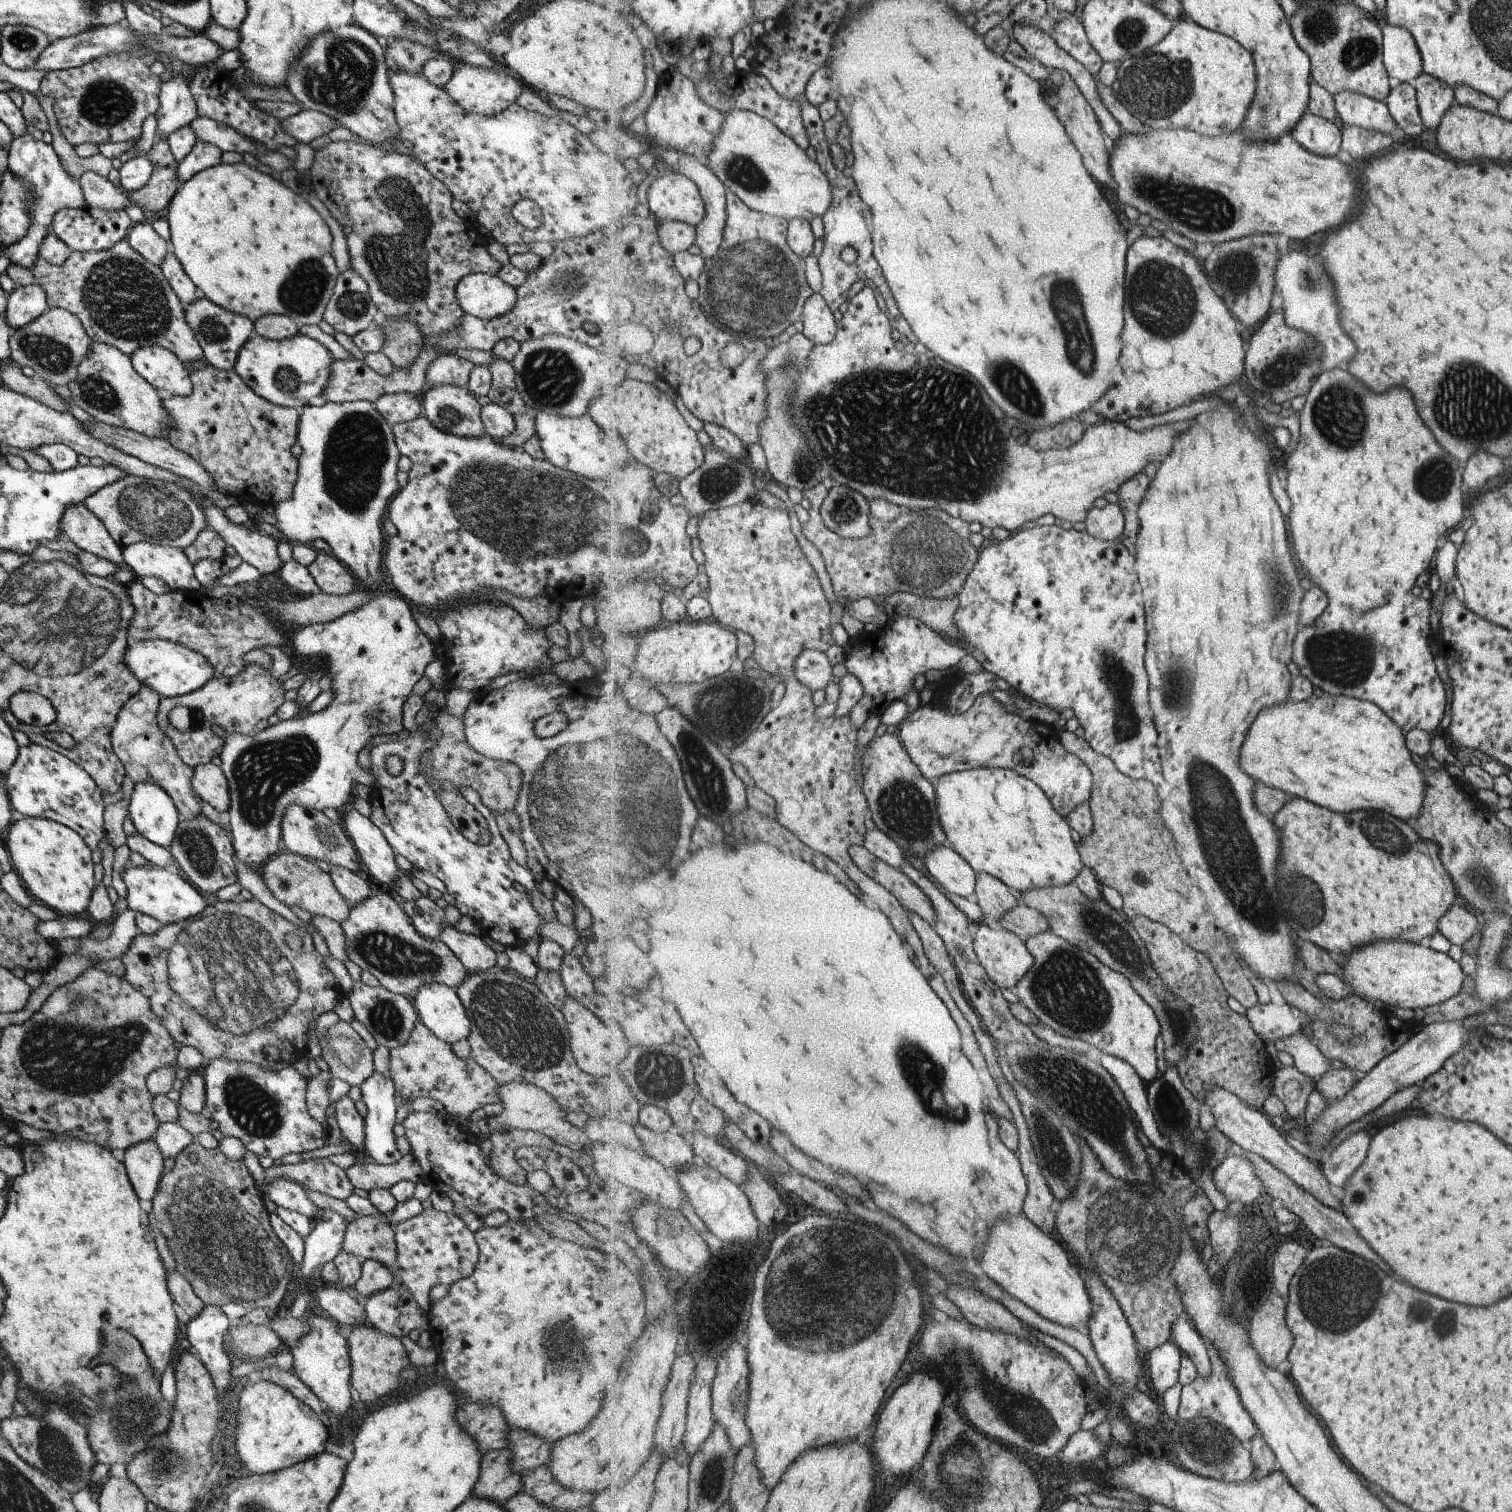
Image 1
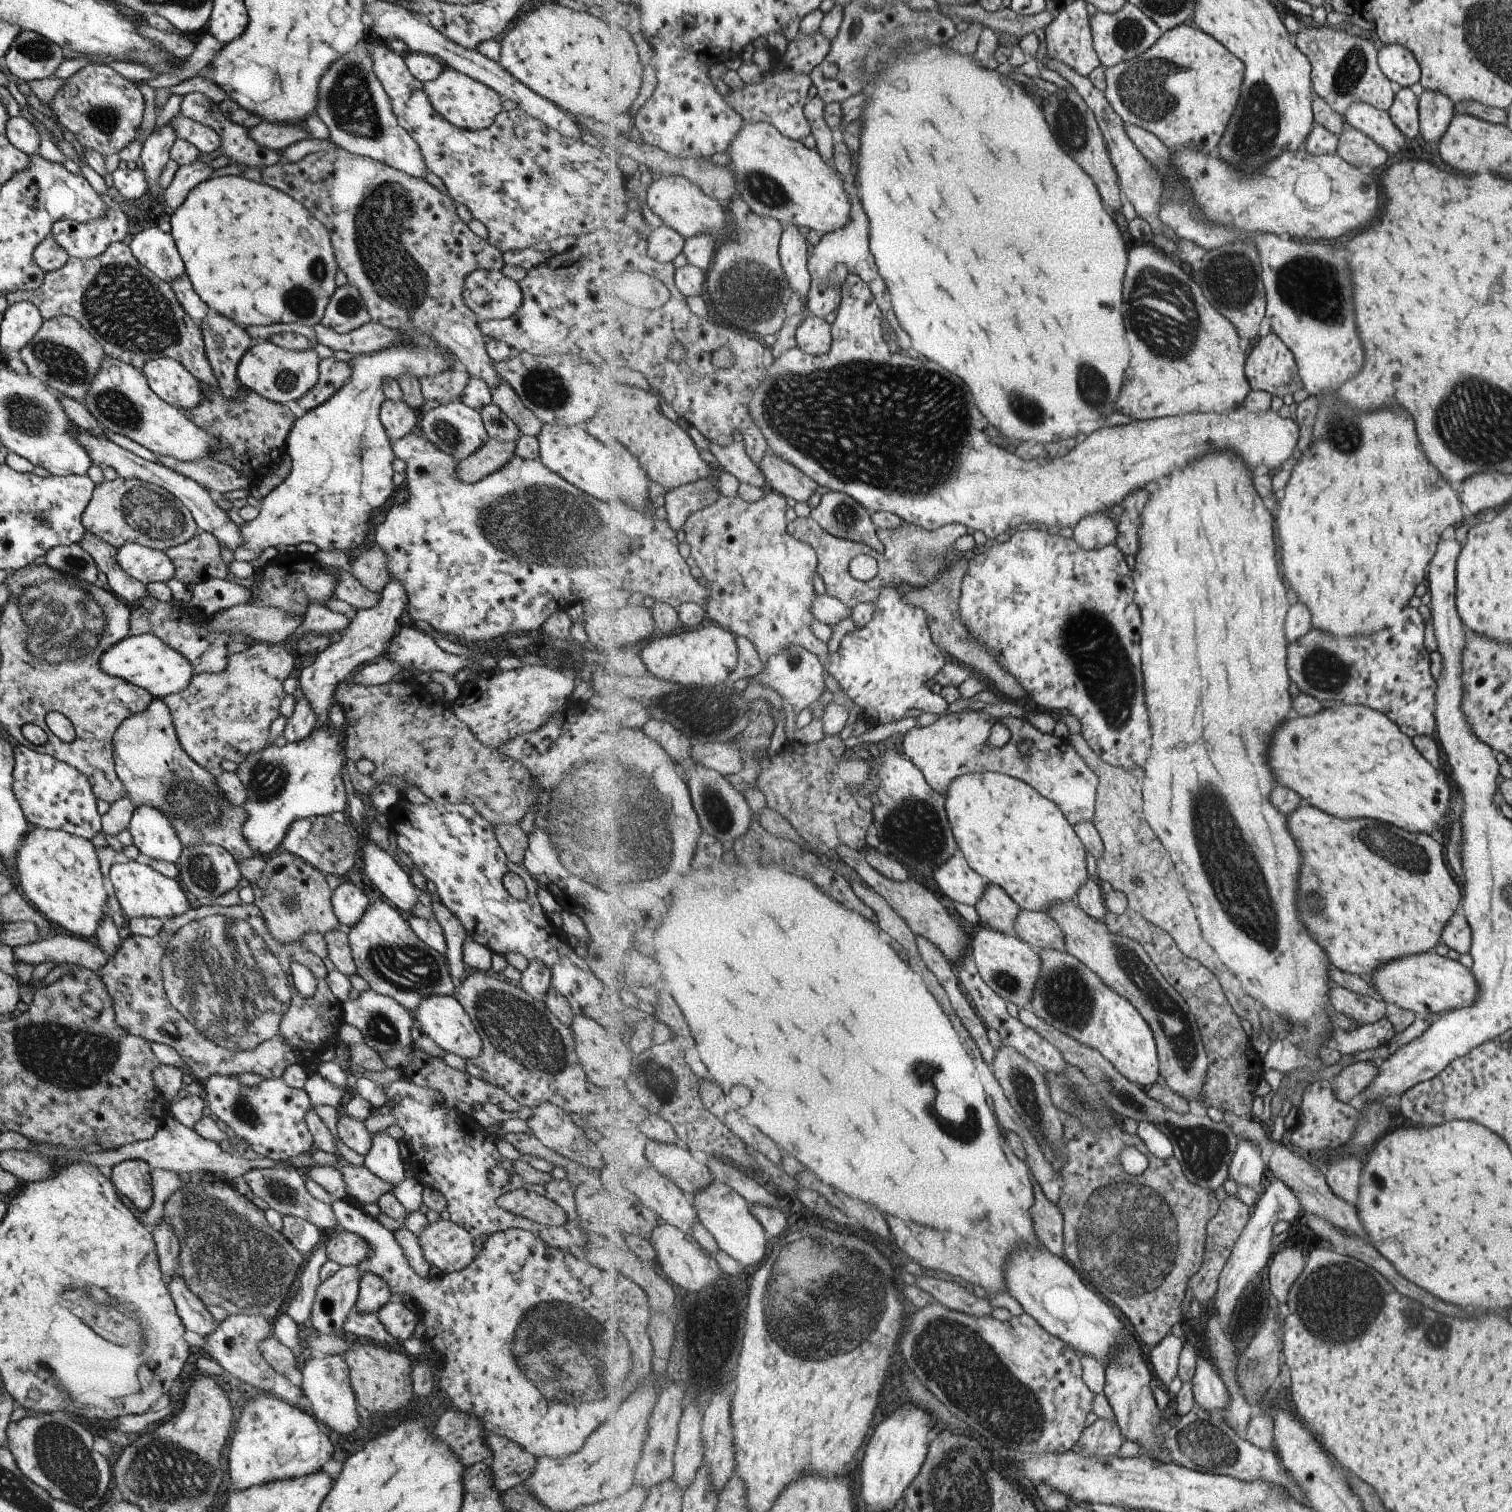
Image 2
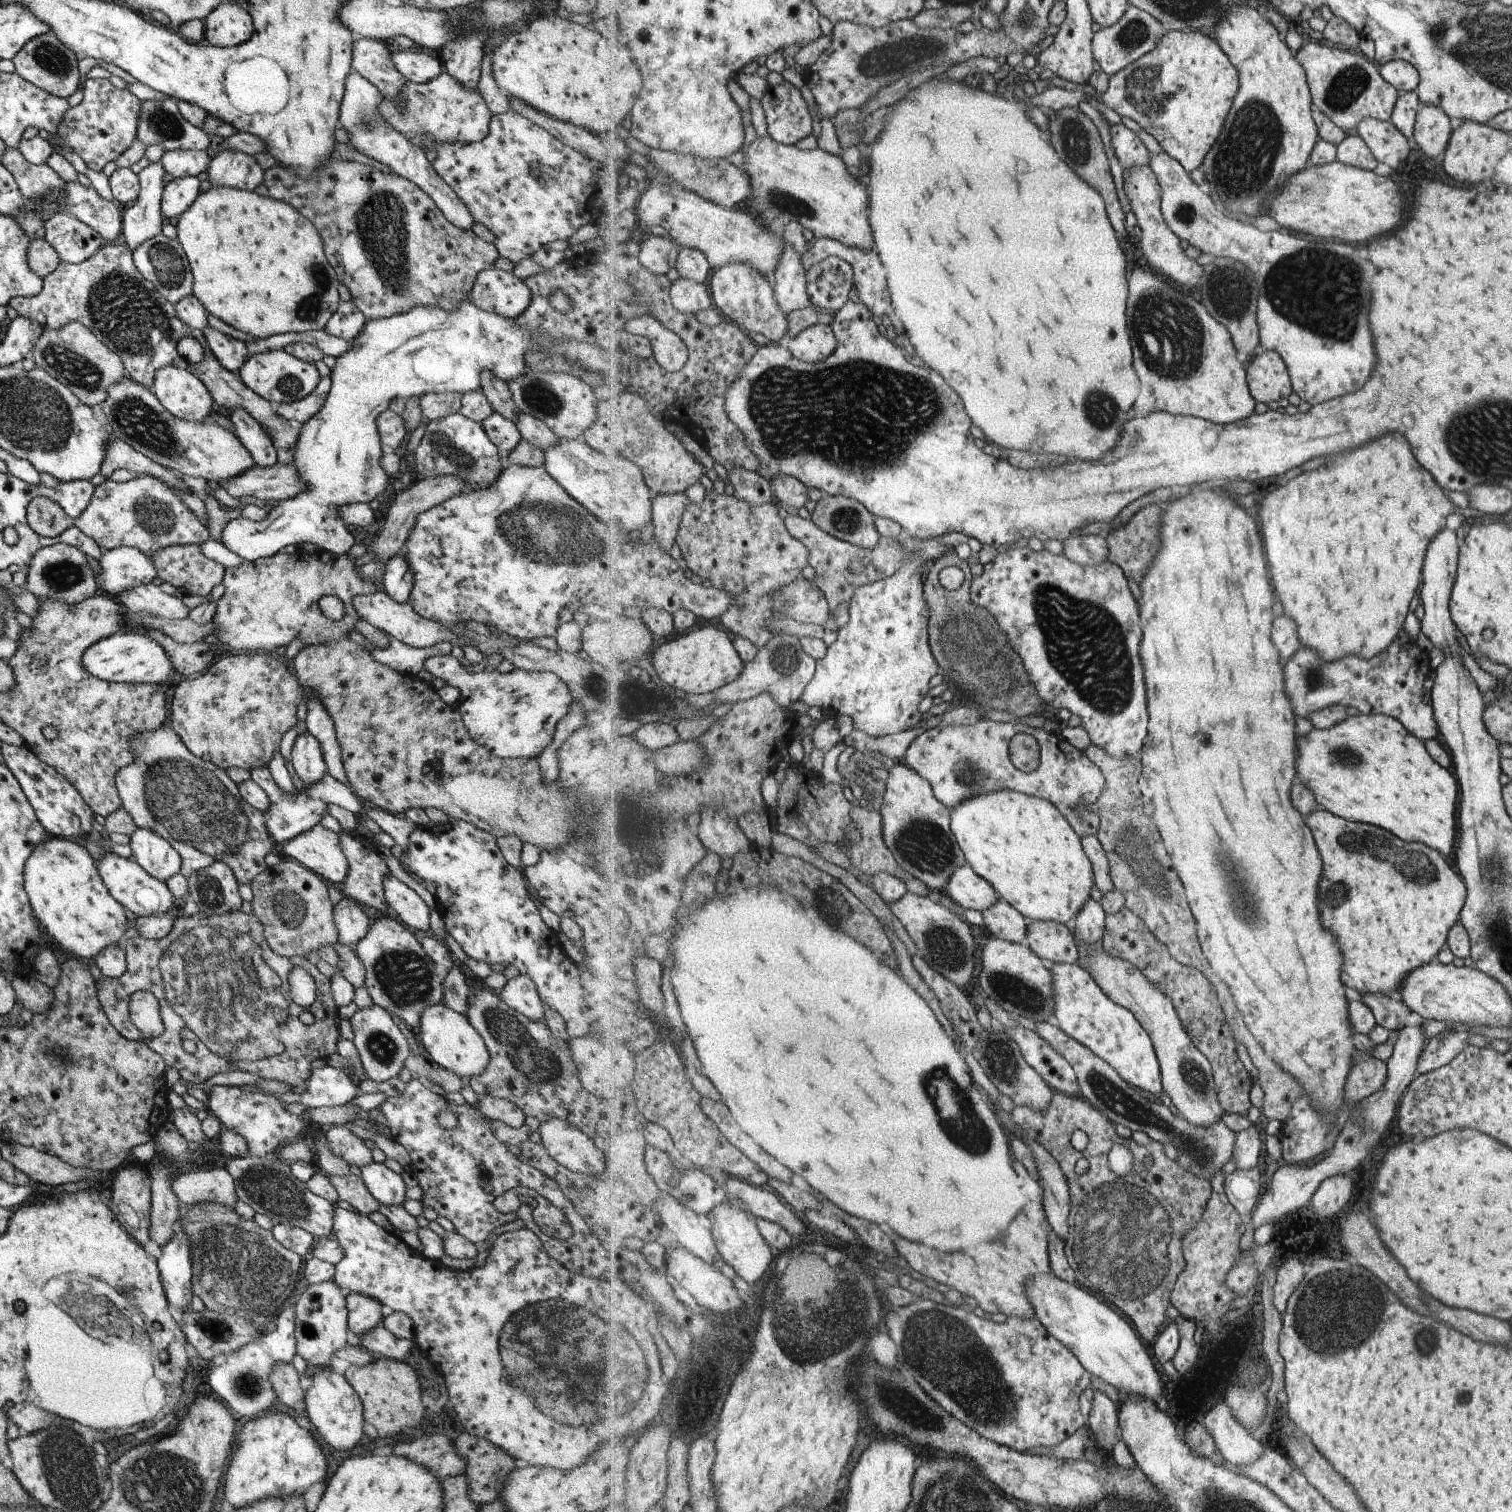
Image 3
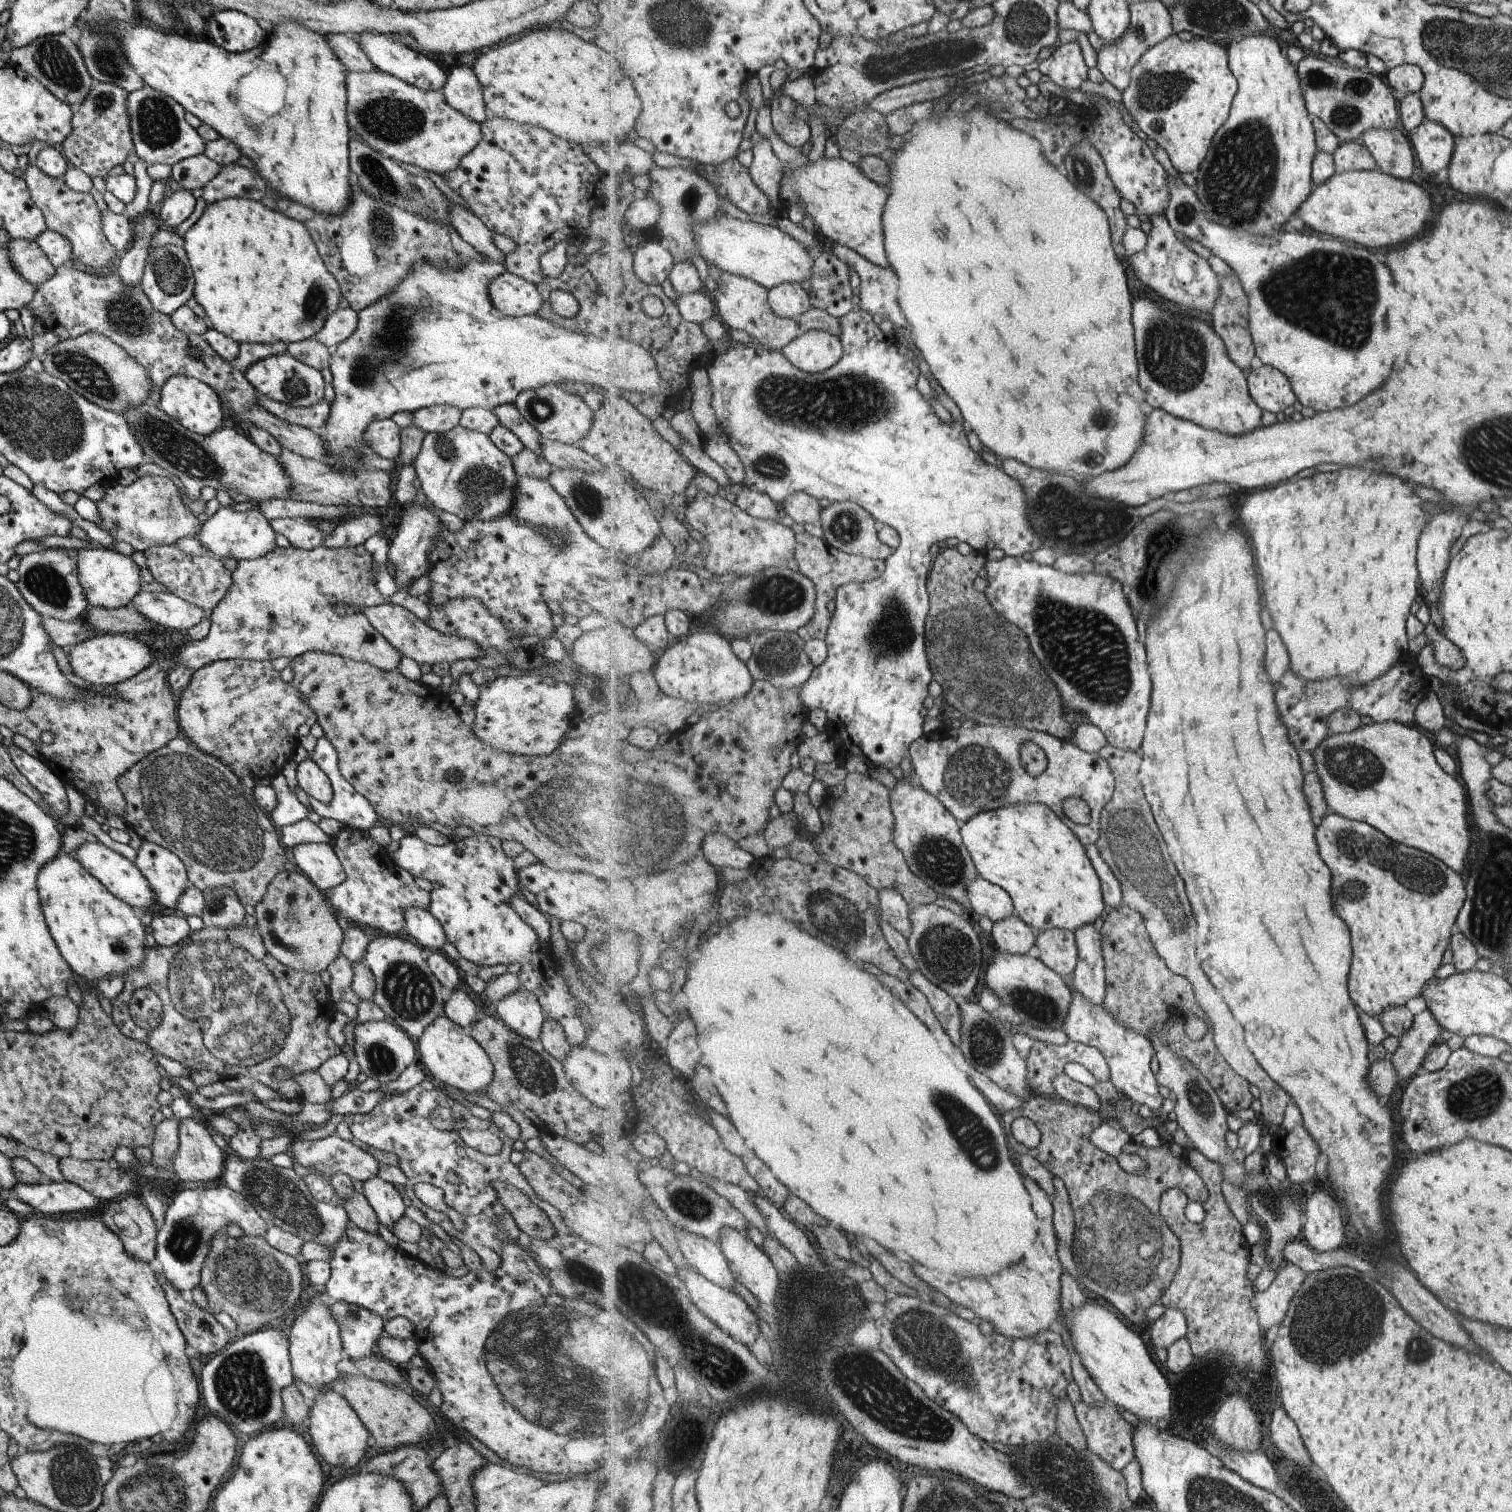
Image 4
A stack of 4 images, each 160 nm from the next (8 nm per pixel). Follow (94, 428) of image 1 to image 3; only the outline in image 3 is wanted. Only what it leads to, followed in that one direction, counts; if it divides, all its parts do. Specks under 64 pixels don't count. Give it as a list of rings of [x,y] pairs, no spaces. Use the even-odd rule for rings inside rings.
[[[279,462],[267,468],[253,465],[237,477],[219,481],[217,484],[229,496],[247,498],[248,501],[259,498],[266,504],[291,498],[306,487],[300,482],[297,471],[291,463]]]

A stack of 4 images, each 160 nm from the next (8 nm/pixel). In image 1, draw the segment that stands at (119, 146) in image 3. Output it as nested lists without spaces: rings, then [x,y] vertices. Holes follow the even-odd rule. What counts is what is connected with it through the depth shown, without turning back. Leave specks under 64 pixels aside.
[[[123,51],[91,59],[78,67],[46,71],[38,90],[41,94],[53,98],[52,110],[63,138],[73,147],[83,142],[98,145],[105,142],[138,141],[141,134],[141,122],[149,114],[155,114],[159,106],[160,82],[157,75],[151,73],[149,69],[153,58],[153,53],[143,54],[140,57]]]

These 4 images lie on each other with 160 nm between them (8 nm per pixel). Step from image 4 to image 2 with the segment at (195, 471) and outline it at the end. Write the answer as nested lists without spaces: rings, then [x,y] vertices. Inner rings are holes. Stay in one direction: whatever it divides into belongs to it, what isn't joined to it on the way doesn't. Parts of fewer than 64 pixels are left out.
[[[107,355],[99,361],[98,371],[95,371],[90,387],[80,402],[83,402],[89,414],[104,428],[127,436],[129,440],[137,442],[155,455],[194,461],[210,457],[210,452],[216,447],[216,441],[210,434],[195,426],[174,406],[156,396],[147,386],[140,370]]]

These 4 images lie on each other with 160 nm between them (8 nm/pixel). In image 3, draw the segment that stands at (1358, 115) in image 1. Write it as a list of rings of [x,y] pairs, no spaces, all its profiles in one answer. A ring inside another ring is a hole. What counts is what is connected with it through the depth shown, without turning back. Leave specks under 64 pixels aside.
[[[1367,117],[1357,126],[1357,132],[1365,139],[1377,160],[1390,168],[1397,168],[1411,154],[1406,134],[1392,120]]]

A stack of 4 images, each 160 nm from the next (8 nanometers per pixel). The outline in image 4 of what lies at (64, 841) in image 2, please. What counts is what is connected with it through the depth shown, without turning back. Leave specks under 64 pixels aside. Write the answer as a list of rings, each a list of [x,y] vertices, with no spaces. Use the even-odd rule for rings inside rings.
[[[61,850],[39,868],[37,894],[41,914],[61,958],[78,980],[95,986],[99,978],[122,976],[127,970],[143,966],[145,932],[133,908],[109,892],[75,862],[72,854]]]

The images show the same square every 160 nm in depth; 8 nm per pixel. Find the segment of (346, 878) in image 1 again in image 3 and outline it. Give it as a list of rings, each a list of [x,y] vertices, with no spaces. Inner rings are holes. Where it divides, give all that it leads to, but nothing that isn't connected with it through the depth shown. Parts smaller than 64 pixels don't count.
[[[345,897],[332,906],[332,910],[338,933],[338,943],[353,947],[367,934],[369,922],[367,916],[355,902],[351,902],[349,898]]]

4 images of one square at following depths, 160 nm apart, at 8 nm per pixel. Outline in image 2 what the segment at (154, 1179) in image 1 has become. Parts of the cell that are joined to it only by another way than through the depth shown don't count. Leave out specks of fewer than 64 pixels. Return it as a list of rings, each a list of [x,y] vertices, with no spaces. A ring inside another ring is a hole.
[[[127,1159],[112,1166],[109,1180],[121,1196],[126,1196],[138,1208],[138,1211],[147,1210],[152,1203],[152,1186],[150,1166],[141,1159]]]

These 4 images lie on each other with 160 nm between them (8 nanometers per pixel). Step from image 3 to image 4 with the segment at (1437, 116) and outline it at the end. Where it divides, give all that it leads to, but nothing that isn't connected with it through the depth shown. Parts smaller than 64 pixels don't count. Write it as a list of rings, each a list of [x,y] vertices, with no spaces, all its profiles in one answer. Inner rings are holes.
[[[1425,118],[1417,130],[1410,132],[1410,140],[1424,175],[1436,175],[1439,170],[1449,168],[1454,146],[1453,136],[1445,126]]]

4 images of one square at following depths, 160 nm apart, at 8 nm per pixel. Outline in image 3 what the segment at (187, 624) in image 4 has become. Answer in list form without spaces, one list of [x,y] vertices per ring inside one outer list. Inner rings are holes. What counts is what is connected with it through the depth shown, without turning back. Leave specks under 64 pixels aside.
[[[157,582],[141,584],[123,590],[115,601],[124,612],[146,613],[167,620],[179,620],[188,616],[189,610],[177,597],[160,590]]]

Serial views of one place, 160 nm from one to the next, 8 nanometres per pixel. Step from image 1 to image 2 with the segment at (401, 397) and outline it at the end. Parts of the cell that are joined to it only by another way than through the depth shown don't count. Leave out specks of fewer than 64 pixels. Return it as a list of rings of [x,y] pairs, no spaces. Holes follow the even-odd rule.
[[[385,399],[379,407],[378,419],[389,441],[394,442],[405,436],[419,422],[419,413],[401,399]]]

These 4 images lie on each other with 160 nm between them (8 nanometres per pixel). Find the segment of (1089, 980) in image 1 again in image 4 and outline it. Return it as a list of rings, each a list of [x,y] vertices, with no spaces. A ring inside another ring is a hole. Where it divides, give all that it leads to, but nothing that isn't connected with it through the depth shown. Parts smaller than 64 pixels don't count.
[[[1074,990],[1074,1002],[1071,1005],[1069,1016],[1063,1030],[1070,1041],[1079,1042],[1097,1048],[1110,1064],[1112,1082],[1115,1088],[1127,1098],[1131,1098],[1134,1106],[1145,1105],[1154,1115],[1158,1115],[1166,1092],[1160,1089],[1156,1075],[1155,1048],[1151,1040],[1135,1030],[1119,1026],[1115,1016],[1105,1010],[1104,1004],[1091,1004],[1087,998]]]

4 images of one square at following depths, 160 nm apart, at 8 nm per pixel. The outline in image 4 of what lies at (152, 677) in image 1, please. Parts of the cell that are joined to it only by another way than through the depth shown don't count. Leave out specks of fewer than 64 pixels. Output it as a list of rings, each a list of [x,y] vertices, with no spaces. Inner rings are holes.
[[[92,633],[85,641],[75,644],[65,654],[66,660],[74,676],[82,681],[82,685],[113,686],[130,680],[135,674],[143,671],[153,661],[151,648],[135,638],[108,633]]]

